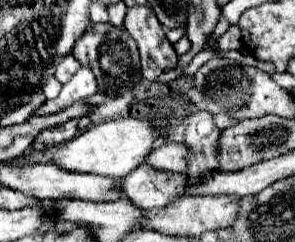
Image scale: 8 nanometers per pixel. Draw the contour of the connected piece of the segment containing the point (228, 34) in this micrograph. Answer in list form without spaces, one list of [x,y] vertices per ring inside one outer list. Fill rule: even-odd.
[[[232,25],[217,40],[217,48],[220,51],[239,50],[242,47],[242,37],[238,25]]]

